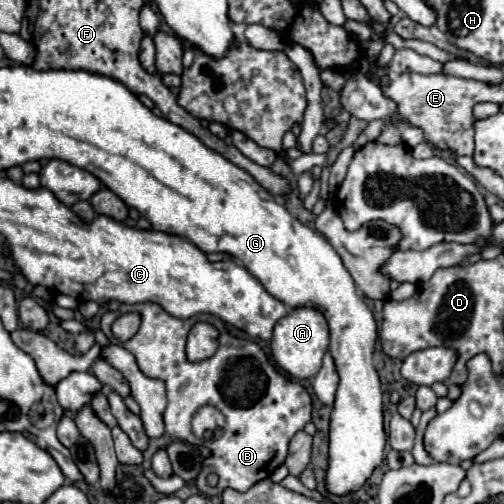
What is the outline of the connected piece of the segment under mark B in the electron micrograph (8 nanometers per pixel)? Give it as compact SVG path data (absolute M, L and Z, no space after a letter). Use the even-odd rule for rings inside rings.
M154 302L132 306L122 304L118 312L106 312L102 316L100 328L108 336L110 344L116 342L110 326L118 316L126 312L138 312L142 324L136 336L124 342L122 346L136 356L136 362L146 376L164 380L166 384L168 392L168 408L164 412L166 434L170 438L178 438L194 446L204 444L212 450L196 480L196 486L204 496L216 496L228 488L246 492L248 488L268 478L280 464L286 462L288 444L292 436L298 430L302 430L312 418L312 398L302 384L282 376L276 370L276 366L268 362L266 354L256 342L246 342L244 338L232 336L226 330L224 322L212 314L198 314L182 320L170 316L162 306ZM196 322L214 324L220 332L220 344L214 356L200 362L190 362L186 358L186 338ZM206 404L218 408L226 418L224 434L218 440L210 442L198 440L192 434L190 424L194 412ZM210 472L216 472L220 478L216 488L210 488L206 482Z

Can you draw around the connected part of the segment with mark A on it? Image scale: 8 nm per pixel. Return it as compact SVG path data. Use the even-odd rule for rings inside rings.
M310 306L292 308L278 324L274 326L274 336L270 342L272 356L282 370L294 378L312 378L322 366L322 356L328 350L328 322L322 312Z

